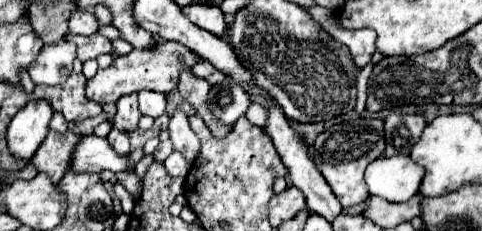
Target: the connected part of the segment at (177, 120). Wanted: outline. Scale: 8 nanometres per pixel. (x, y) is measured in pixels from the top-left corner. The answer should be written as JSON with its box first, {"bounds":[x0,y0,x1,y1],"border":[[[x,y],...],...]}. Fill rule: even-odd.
{"bounds":[169,111,199,163],"border":[[[175,111],[171,121],[169,121],[169,133],[171,133],[171,143],[173,151],[179,151],[189,163],[199,155],[199,139],[191,131],[187,117],[181,111]]]}

